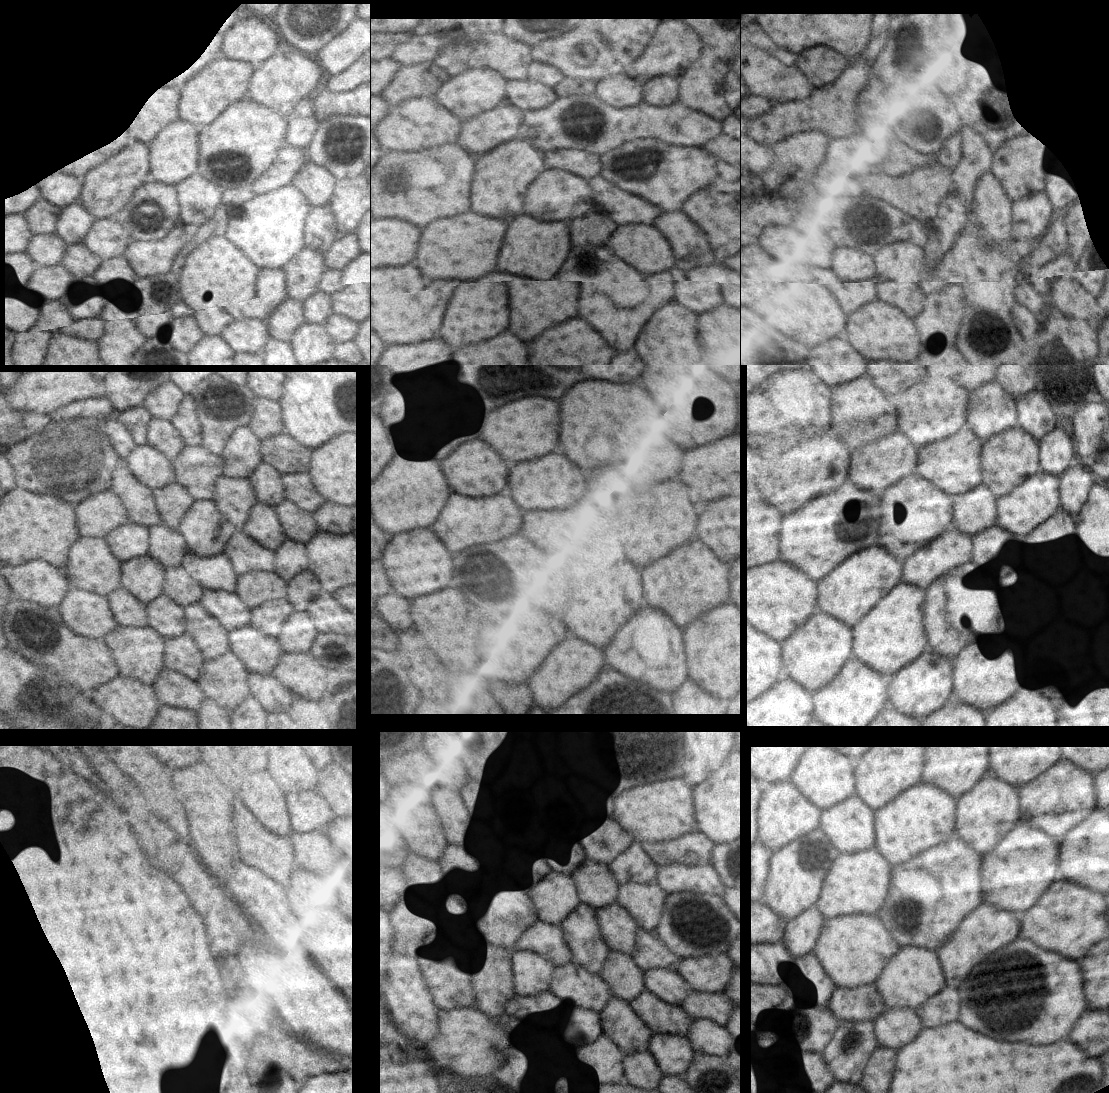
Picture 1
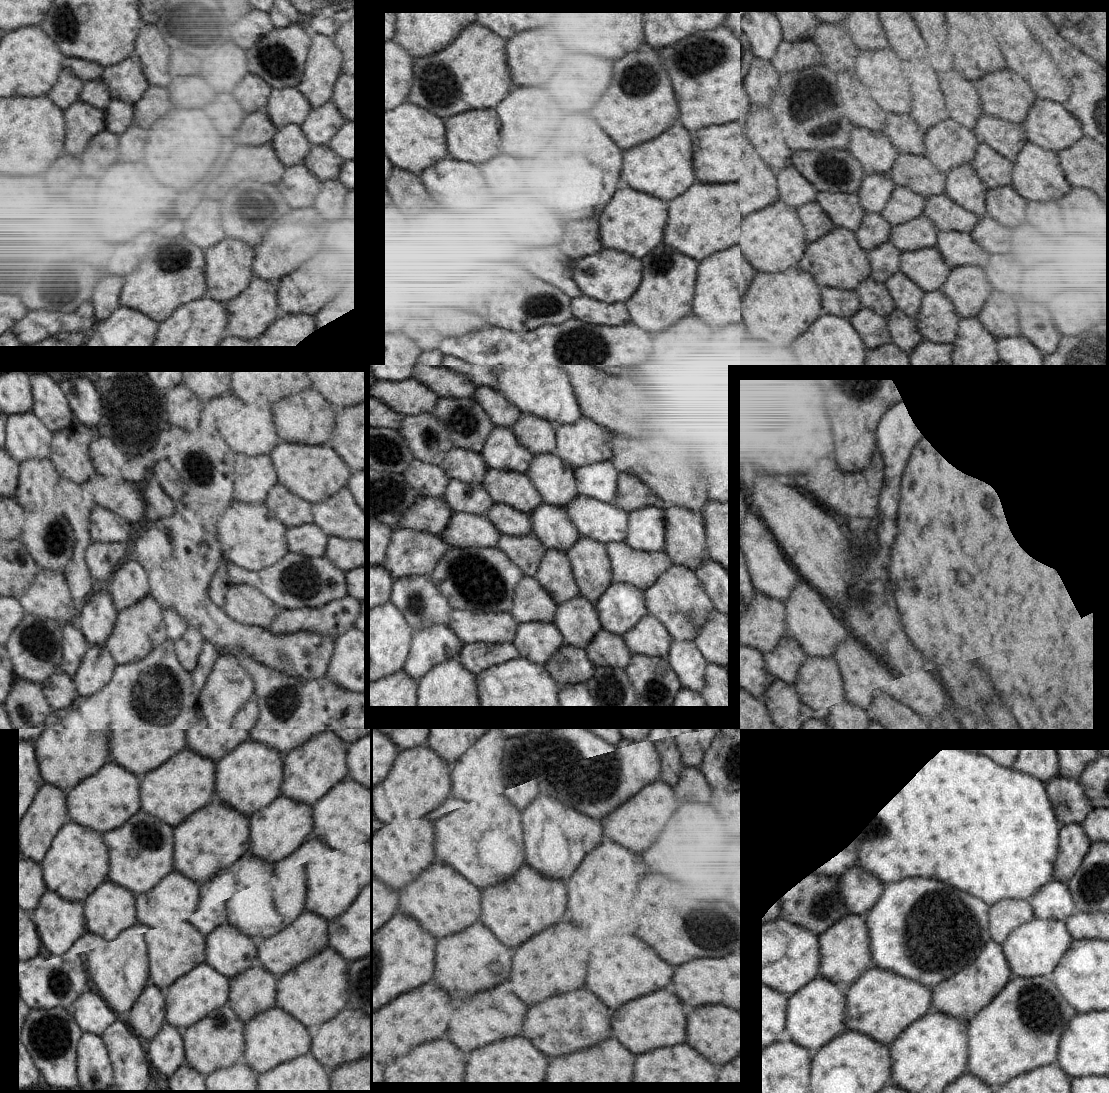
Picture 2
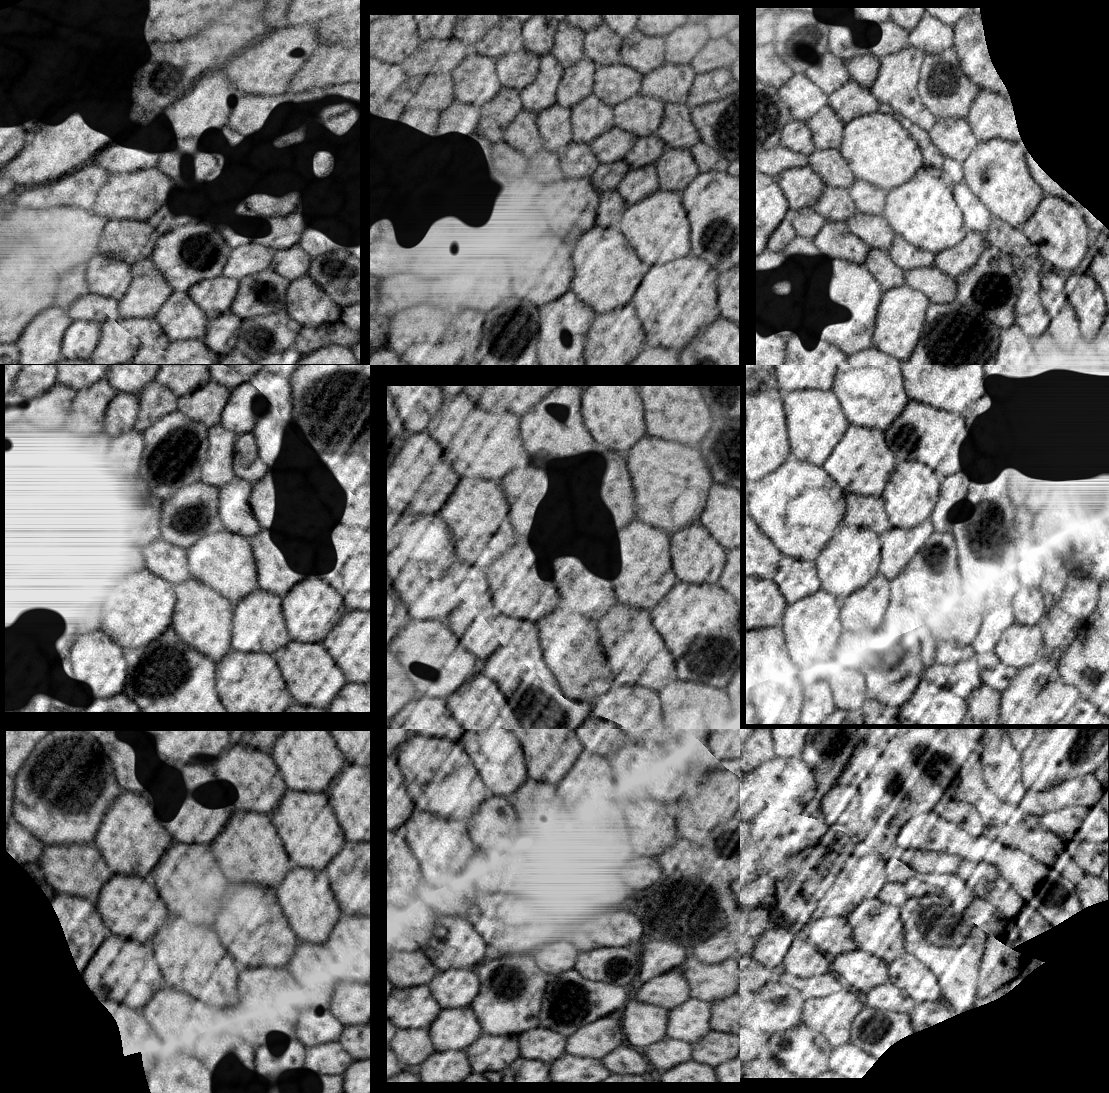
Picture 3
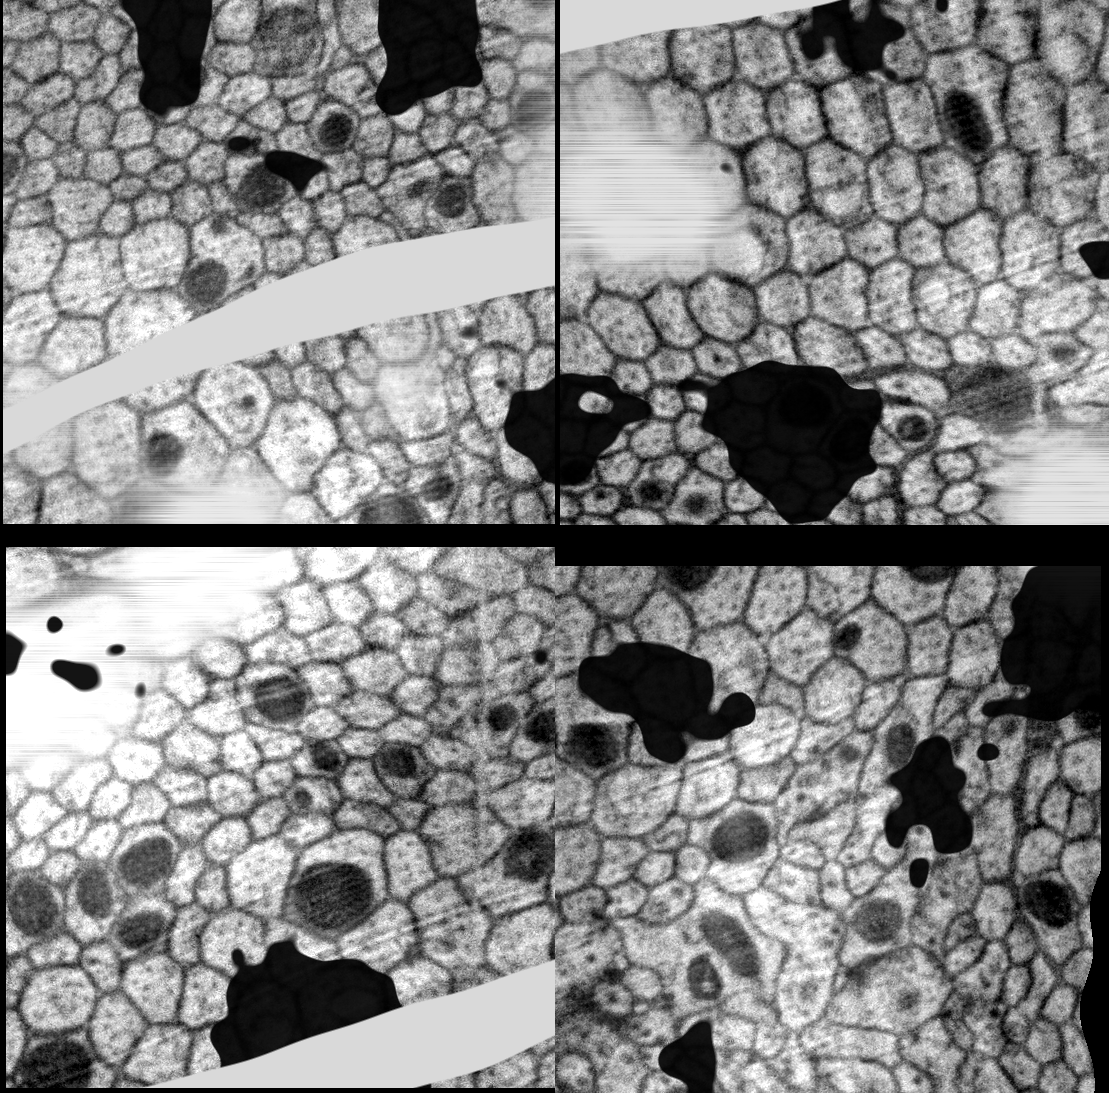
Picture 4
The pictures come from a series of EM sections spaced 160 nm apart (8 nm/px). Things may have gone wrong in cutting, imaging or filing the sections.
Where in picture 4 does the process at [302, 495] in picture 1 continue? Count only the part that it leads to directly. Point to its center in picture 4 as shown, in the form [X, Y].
[154, 205]

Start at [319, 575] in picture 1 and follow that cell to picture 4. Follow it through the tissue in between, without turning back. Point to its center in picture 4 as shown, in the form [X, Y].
[79, 204]

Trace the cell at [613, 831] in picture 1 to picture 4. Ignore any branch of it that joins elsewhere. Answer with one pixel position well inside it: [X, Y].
[265, 819]

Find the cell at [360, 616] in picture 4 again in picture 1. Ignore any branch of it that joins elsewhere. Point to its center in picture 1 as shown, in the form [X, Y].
[386, 885]

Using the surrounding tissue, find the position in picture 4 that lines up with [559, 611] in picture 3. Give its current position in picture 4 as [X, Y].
[1030, 69]

